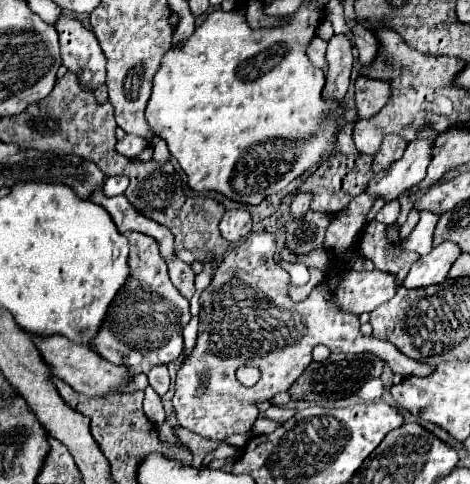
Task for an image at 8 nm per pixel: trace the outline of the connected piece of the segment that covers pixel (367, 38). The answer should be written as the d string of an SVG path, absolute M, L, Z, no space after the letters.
M360 26L360 32L354 32L354 42L358 46L362 66L370 66L370 62L376 58L378 46L380 46L378 36L374 34L374 30L368 30L368 28Z

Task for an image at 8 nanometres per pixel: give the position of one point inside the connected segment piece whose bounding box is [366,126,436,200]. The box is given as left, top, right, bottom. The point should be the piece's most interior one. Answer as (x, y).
(411, 168)

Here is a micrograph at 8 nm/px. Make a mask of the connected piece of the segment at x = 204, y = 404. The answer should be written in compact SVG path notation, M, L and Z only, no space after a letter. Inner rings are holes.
M362 192L350 200L350 206L344 208L342 212L334 214L330 218L330 226L326 230L326 238L322 242L322 248L330 256L328 270L324 272L324 280L314 286L310 296L304 302L292 302L286 296L286 270L274 260L274 234L268 232L250 232L244 242L228 250L226 258L218 264L208 288L200 292L200 328L198 328L198 338L196 346L190 352L188 358L182 360L176 380L174 380L174 412L178 416L178 424L204 436L210 440L224 440L234 434L248 434L254 420L258 418L258 402L268 402L272 400L278 392L284 392L290 388L290 384L306 370L306 366L312 362L312 348L318 344L328 346L334 354L360 354L360 352L372 352L380 356L384 362L392 366L392 372L398 372L402 376L428 376L434 368L420 364L402 352L398 352L390 342L382 342L376 338L364 338L360 332L358 316L342 310L340 306L334 304L334 290L346 272L348 266L348 254L358 248L364 228L366 228L366 218L368 212L372 210L376 198L370 198L370 194ZM240 366L256 366L262 372L262 380L246 388L236 380L236 370Z

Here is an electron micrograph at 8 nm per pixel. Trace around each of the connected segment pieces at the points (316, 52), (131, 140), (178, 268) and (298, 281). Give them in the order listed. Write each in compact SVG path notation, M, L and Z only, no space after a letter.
M315 37L308 48L308 58L314 66L318 68L326 68L326 58L324 58L324 52L326 52L326 40L322 38Z
M126 134L118 144L116 144L116 150L128 158L134 158L138 156L142 150L146 148L146 138L138 138L138 136L132 136L132 134Z
M174 260L174 262L168 264L168 272L170 272L170 280L178 288L178 292L182 296L186 296L186 300L190 300L194 296L194 292L196 292L192 268L182 260Z
M284 262L284 268L288 270L288 274L290 274L290 278L292 278L292 282L294 282L296 286L302 286L302 284L306 284L306 282L308 282L308 278L310 278L310 274L308 274L308 268L306 268L304 264L300 264L300 262L296 262L296 264Z

